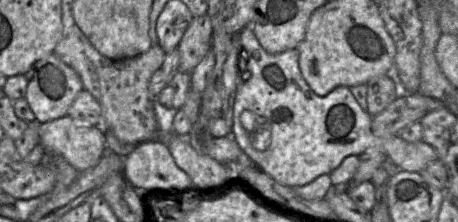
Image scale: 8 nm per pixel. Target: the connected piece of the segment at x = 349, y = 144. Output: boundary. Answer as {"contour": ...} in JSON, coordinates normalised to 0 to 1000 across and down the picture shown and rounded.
{"contour":[[[546,122],[531,126],[520,176],[526,243],[507,604],[548,725],[607,824],[635,847],[670,833],[701,788],[718,788],[755,707],[784,703],[803,671],[830,671],[860,730],[867,761],[889,775],[915,779],[937,730],[956,716],[950,671],[924,635],[897,644],[871,608],[836,622],[814,608],[812,527],[786,482],[764,396],[738,387],[712,432],[690,428],[657,333],[648,221],[587,243],[572,216]]]}

